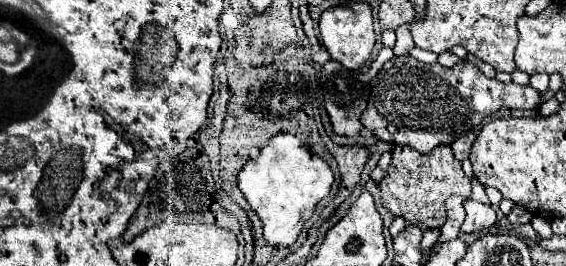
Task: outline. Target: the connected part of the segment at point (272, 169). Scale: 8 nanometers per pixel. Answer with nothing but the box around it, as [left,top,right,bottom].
[237,132,333,246]

